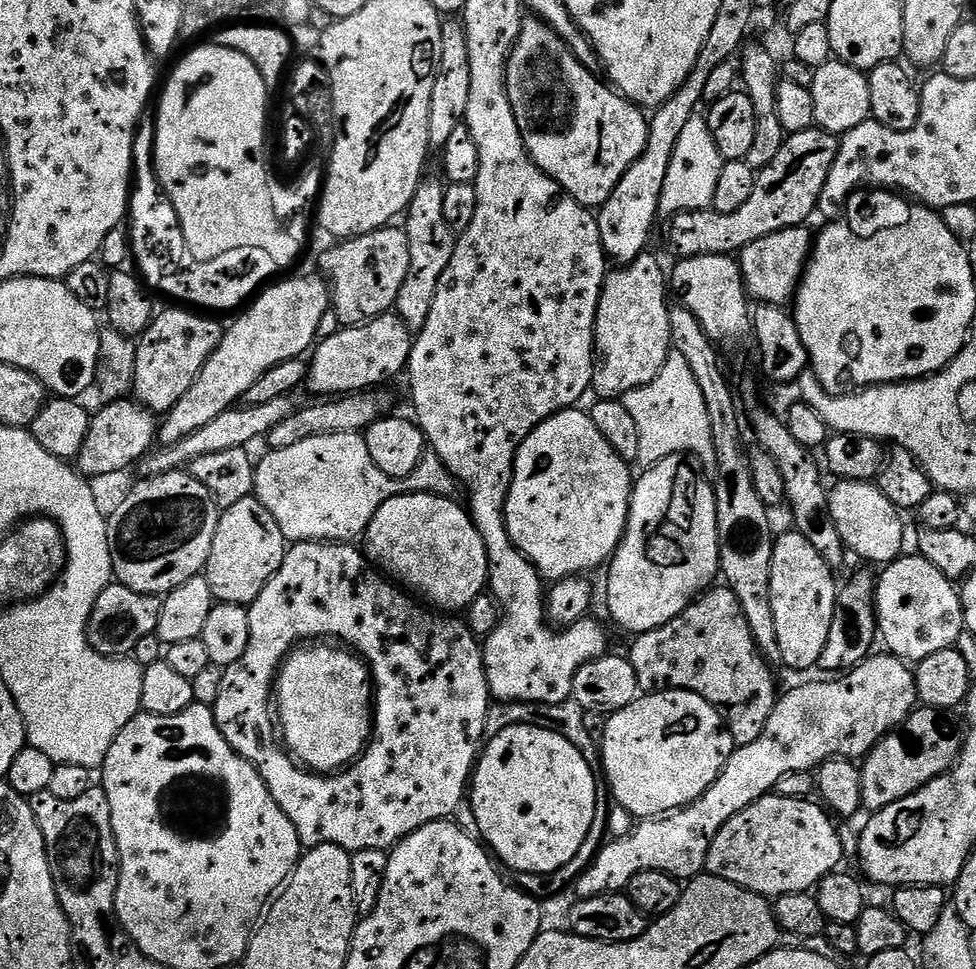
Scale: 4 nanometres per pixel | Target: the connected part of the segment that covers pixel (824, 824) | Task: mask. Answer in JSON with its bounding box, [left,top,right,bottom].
[706,794,846,898]

